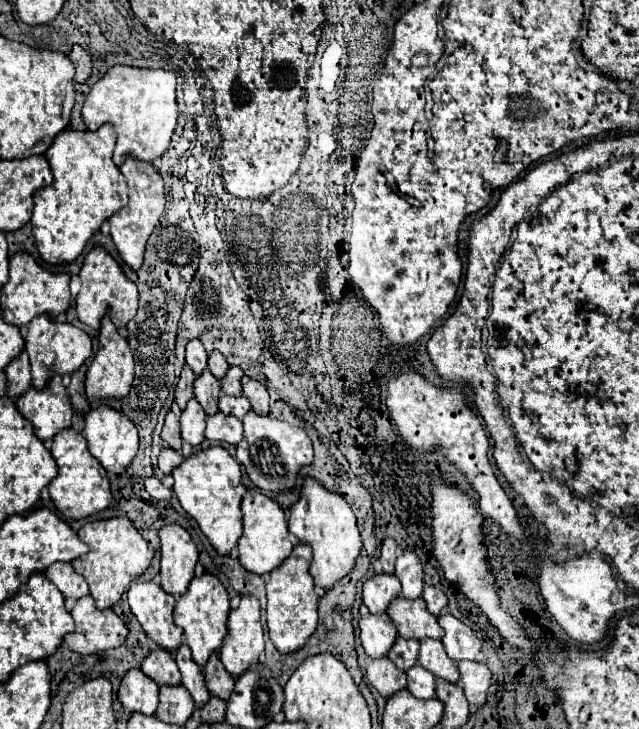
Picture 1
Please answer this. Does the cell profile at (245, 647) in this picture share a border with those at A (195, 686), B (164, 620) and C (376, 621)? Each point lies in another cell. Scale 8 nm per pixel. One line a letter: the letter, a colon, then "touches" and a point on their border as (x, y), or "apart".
A: apart
B: apart
C: apart

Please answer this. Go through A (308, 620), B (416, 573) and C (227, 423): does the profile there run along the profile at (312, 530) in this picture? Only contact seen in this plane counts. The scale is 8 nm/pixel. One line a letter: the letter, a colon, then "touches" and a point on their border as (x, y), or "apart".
A: touches (311, 561)
B: apart
C: apart

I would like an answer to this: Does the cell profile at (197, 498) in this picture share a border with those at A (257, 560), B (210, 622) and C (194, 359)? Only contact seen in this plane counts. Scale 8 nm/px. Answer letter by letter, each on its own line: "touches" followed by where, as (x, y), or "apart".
A: touches (242, 521)
B: apart
C: apart

